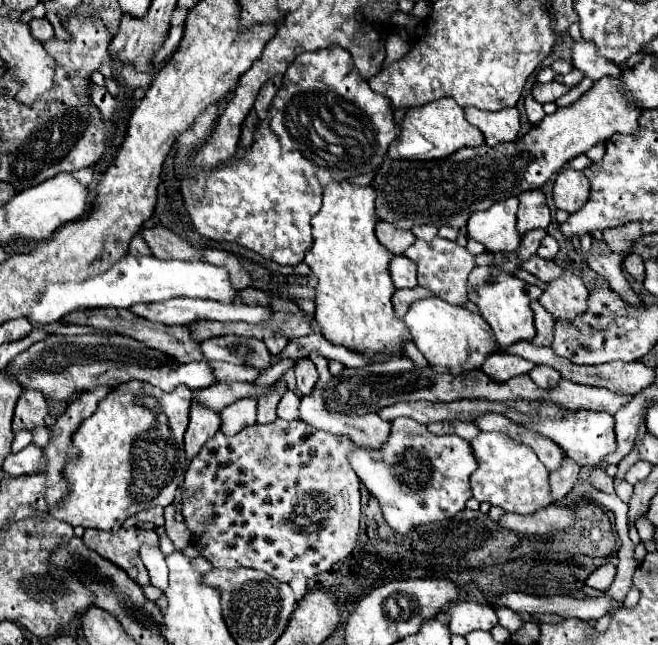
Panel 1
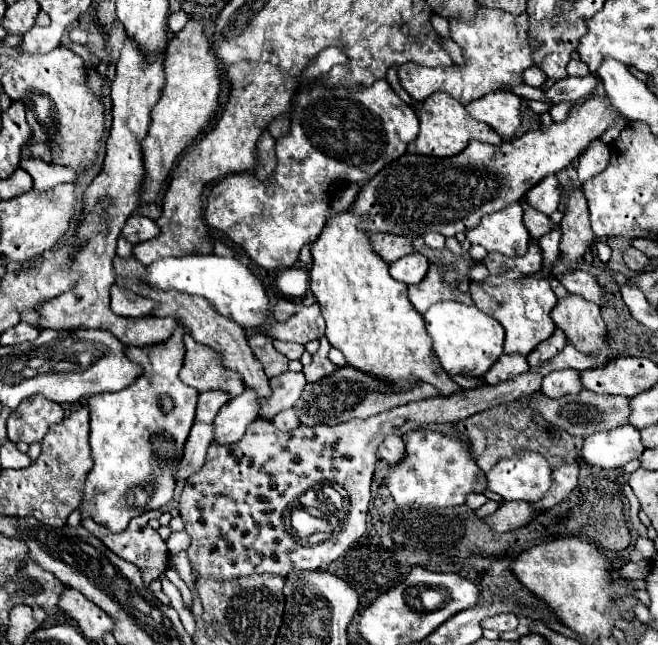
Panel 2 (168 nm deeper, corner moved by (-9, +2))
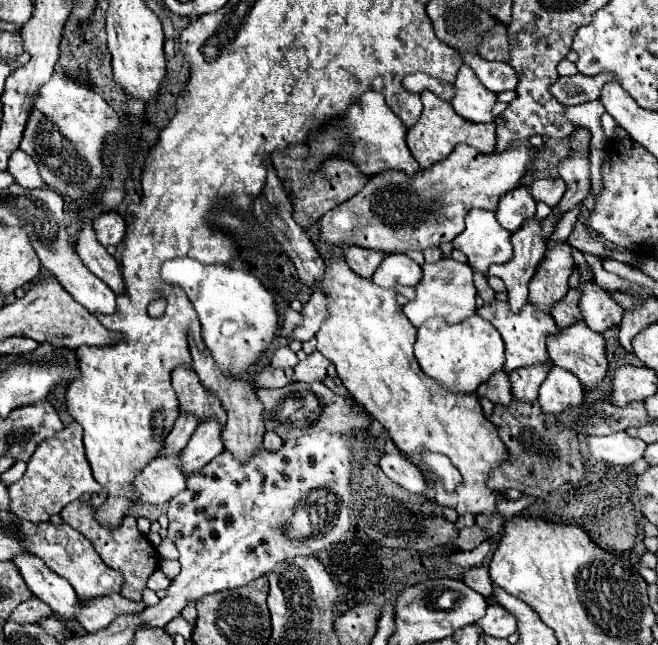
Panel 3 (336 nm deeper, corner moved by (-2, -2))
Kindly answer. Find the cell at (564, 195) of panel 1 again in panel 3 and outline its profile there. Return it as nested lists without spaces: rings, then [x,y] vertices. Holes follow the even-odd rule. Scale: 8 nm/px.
[[[566,241],[548,243],[544,261],[538,265],[536,277],[530,281],[528,301],[540,311],[550,311],[550,307],[568,293],[568,277],[574,269],[572,245]]]

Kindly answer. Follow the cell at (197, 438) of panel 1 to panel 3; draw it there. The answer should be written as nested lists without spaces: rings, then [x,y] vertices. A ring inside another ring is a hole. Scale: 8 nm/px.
[[[174,453],[172,457],[156,457],[154,461],[150,461],[150,465],[144,467],[144,471],[136,477],[134,485],[136,485],[136,491],[140,493],[140,501],[152,503],[152,505],[162,505],[162,503],[168,503],[180,491],[184,491],[186,481],[188,481],[188,477],[180,469],[180,453]]]

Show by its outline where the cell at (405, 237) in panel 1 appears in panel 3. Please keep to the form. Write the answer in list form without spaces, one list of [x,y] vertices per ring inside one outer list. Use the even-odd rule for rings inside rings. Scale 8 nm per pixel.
[[[344,247],[346,261],[350,269],[354,269],[360,277],[372,277],[376,267],[382,263],[386,253],[372,251],[372,249],[360,249],[360,247]]]

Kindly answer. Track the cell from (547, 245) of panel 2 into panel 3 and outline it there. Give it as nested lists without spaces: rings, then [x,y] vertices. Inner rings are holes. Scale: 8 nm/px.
[[[578,127],[570,135],[570,157],[560,161],[558,171],[564,183],[568,185],[564,197],[560,203],[552,209],[552,215],[548,215],[542,225],[542,239],[548,241],[556,229],[556,223],[562,219],[566,211],[576,207],[588,197],[590,191],[590,169],[588,169],[588,143],[590,143],[590,133],[584,127]]]

